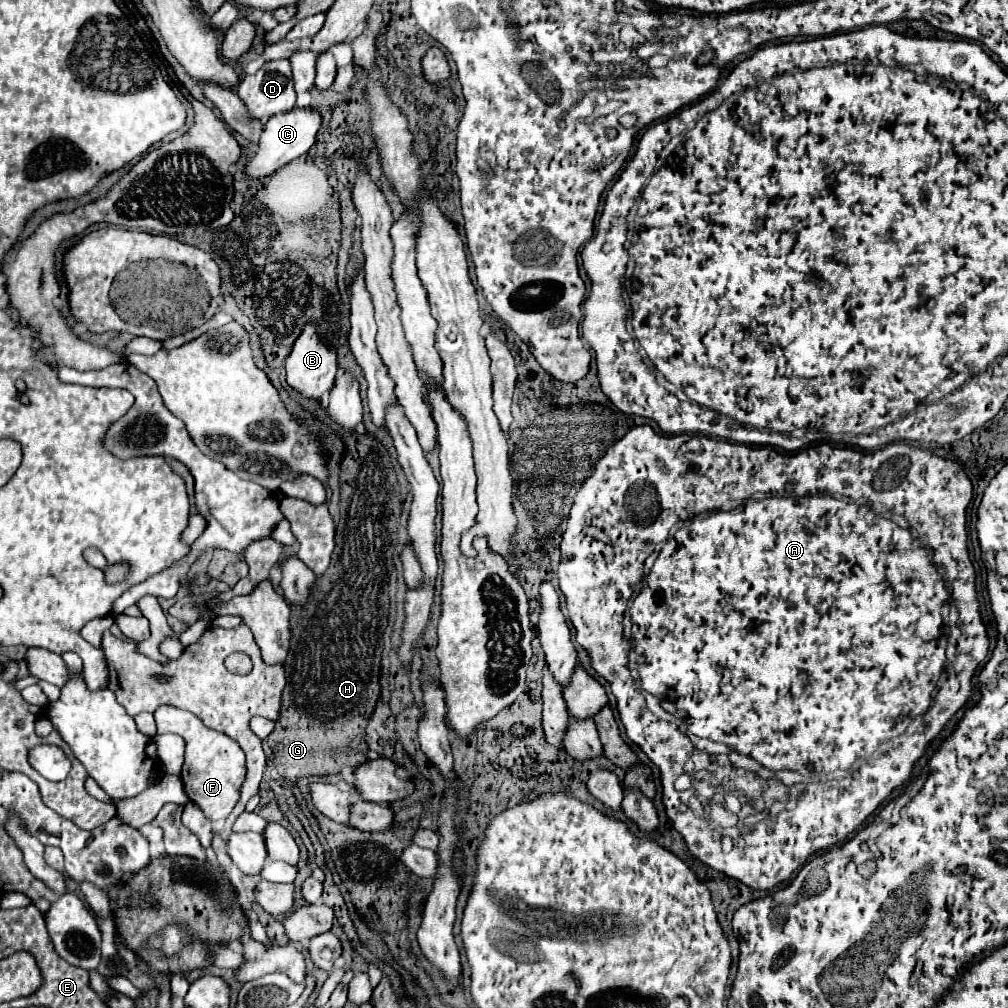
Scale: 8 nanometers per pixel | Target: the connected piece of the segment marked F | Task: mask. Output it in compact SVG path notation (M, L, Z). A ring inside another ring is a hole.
M159 707L155 711L155 721L159 733L175 733L185 739L185 763L181 771L181 779L185 783L185 791L193 803L197 803L213 823L225 821L233 807L239 801L241 785L245 781L245 753L243 749L227 735L213 731L201 723L193 713L175 709L175 707Z

